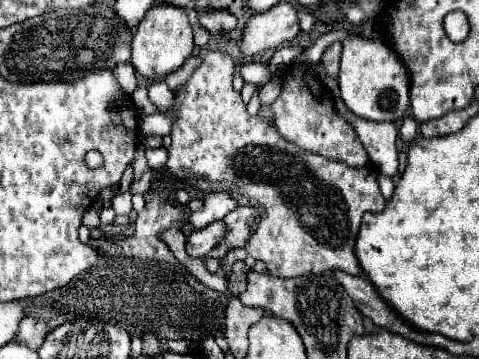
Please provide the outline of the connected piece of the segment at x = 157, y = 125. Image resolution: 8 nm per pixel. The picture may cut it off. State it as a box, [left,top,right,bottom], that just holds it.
[139,113,175,137]

